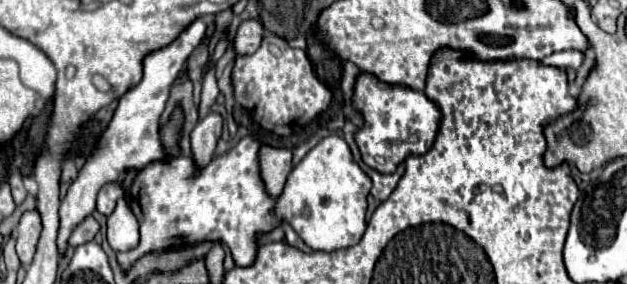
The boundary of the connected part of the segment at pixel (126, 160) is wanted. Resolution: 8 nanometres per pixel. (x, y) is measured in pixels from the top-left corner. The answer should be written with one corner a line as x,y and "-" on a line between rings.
197,20
181,34
181,38
177,38
177,42
165,46
165,50
157,50
157,54
149,54
149,58
145,58
145,66
143,66
143,80
131,92
127,92
119,98
119,106
115,110
113,120
109,122
109,130
105,130
105,138
101,138
101,146
97,146
97,154
93,154
93,158
89,158
89,162
83,166
77,180
69,186
67,196
61,202
61,208
59,208
61,226
59,226
59,238
57,238
59,256
67,254
69,236
75,230
75,226
83,218
93,214
97,192
101,190
101,186
105,186
105,182
113,182
113,180
121,178
125,174
127,166
133,166
133,170
141,170
147,164
165,158
161,154
161,142
157,142
159,118
161,118
165,102
169,98
171,84
177,80
177,76
183,70
193,48
205,36
205,30
207,30
205,22

